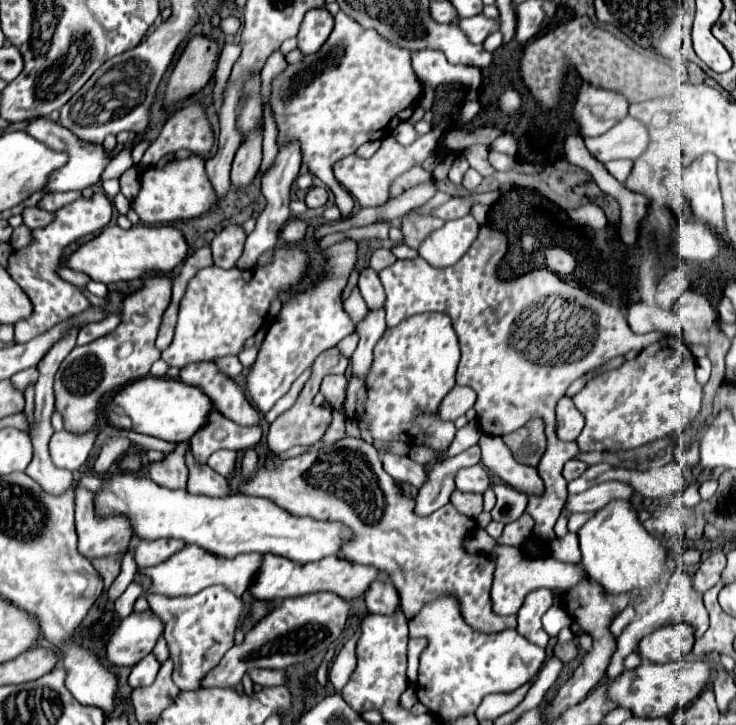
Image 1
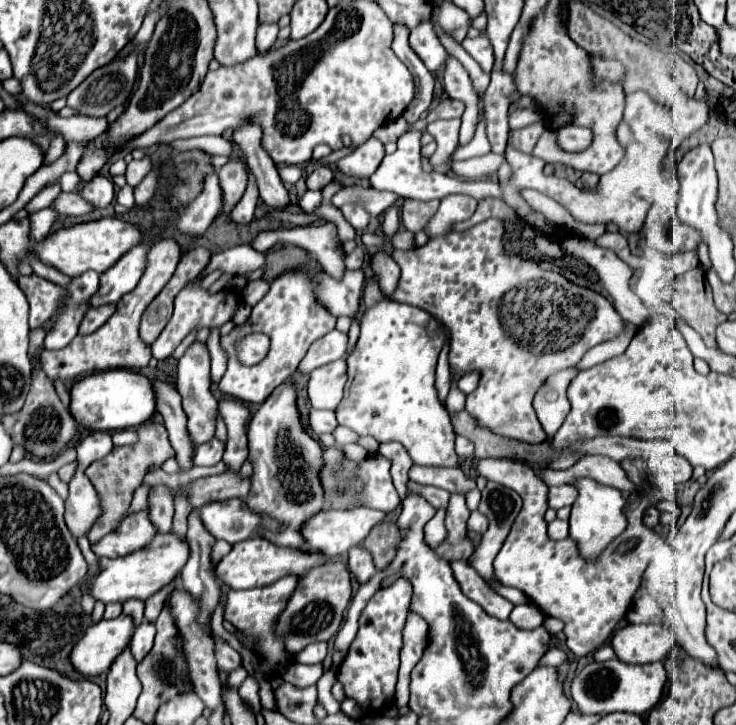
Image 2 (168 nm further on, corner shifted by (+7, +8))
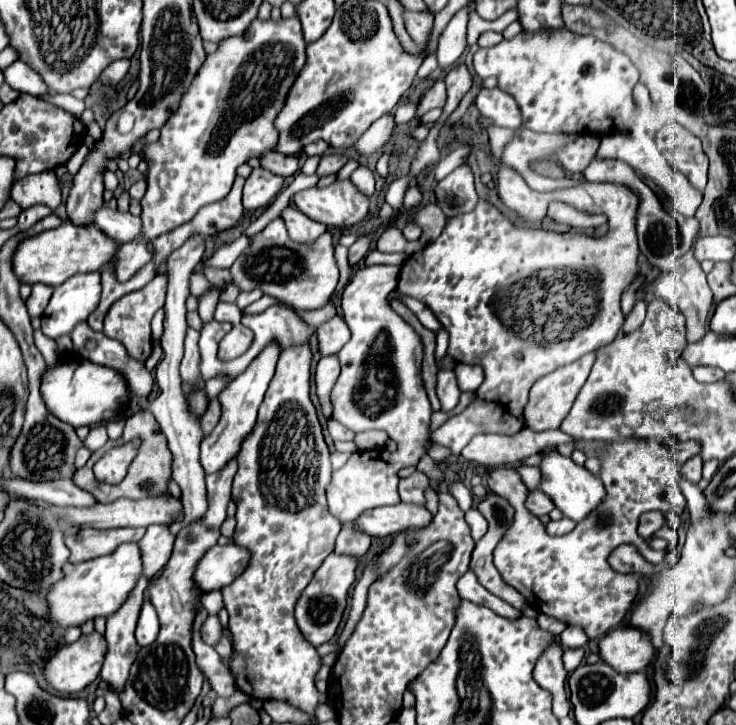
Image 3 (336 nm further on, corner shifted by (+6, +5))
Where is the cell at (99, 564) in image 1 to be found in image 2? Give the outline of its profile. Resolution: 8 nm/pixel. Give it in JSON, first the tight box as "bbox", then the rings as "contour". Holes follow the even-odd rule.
{"bbox":[85,421,173,545],"contour":[[[149,421],[149,423],[141,425],[137,429],[137,433],[139,433],[139,443],[129,445],[129,447],[113,449],[105,459],[93,461],[85,471],[91,479],[91,483],[97,487],[97,491],[101,495],[101,503],[105,503],[105,515],[101,515],[101,519],[93,525],[93,531],[89,531],[89,535],[87,535],[91,545],[95,545],[101,537],[115,531],[121,525],[121,519],[129,511],[133,491],[141,485],[141,481],[147,473],[147,467],[151,467],[151,465],[161,467],[161,463],[165,459],[173,457],[173,447],[169,445],[169,439],[165,435],[165,427],[161,427],[161,423]]]}

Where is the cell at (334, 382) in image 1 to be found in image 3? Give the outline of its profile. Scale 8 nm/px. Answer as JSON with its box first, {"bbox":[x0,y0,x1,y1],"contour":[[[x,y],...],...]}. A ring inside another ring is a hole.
{"bbox":[316,354,340,418],"contour":[[[330,354],[330,356],[322,356],[318,366],[316,366],[316,392],[324,410],[324,416],[330,418],[332,410],[330,410],[330,390],[334,386],[334,380],[340,374],[340,362],[338,362],[338,354]]]}

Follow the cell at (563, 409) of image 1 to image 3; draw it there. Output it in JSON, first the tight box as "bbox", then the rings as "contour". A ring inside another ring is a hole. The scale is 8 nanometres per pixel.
{"bbox":[524,352,594,430],"contour":[[[594,352],[578,358],[576,362],[568,364],[568,366],[562,366],[558,370],[554,370],[552,374],[546,374],[544,378],[540,378],[532,390],[530,390],[530,398],[528,398],[528,404],[526,404],[526,410],[524,410],[524,416],[526,416],[526,424],[528,428],[532,430],[550,430],[550,428],[558,428],[562,424],[562,420],[566,418],[566,414],[570,412],[572,408],[572,402],[576,398],[576,394],[580,392],[582,384],[586,382],[588,374],[590,374],[590,368],[594,364]]]}

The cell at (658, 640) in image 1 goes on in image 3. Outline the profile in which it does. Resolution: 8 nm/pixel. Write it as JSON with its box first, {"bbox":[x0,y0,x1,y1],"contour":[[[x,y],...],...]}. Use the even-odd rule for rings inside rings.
{"bbox":[598,626,654,674],"contour":[[[632,626],[612,628],[598,642],[600,660],[612,666],[620,674],[640,672],[652,660],[654,648],[650,646],[650,638]]]}

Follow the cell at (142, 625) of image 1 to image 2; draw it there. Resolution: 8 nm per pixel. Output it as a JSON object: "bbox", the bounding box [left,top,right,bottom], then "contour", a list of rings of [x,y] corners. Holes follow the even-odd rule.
{"bbox":[71,615,135,675],"contour":[[[119,615],[117,619],[101,619],[91,625],[83,639],[71,653],[71,663],[83,675],[99,675],[107,671],[113,661],[129,647],[135,633],[135,623],[129,615]]]}

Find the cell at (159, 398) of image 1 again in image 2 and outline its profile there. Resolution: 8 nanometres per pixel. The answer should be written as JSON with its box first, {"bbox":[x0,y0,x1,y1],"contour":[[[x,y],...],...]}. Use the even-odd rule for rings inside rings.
{"bbox":[71,369,157,431],"contour":[[[109,369],[77,381],[71,389],[71,411],[91,431],[119,431],[147,423],[157,415],[157,393],[149,377],[133,369]]]}

